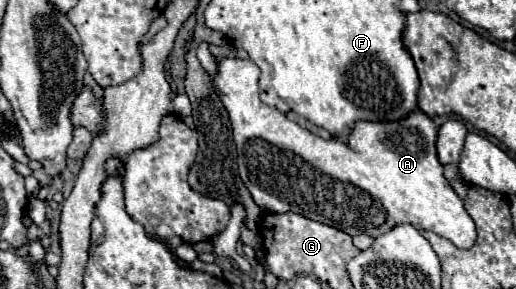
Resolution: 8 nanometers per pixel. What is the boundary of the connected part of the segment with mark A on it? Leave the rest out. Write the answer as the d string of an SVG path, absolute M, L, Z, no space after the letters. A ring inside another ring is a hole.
M221 58L221 60L217 60L217 74L215 74L211 80L213 80L213 90L221 96L221 102L223 102L223 106L225 106L227 114L229 114L231 128L233 128L233 140L235 140L235 144L237 144L237 154L241 156L241 160L245 160L245 186L249 188L255 204L257 204L263 212L267 212L267 214L275 214L275 212L277 212L277 214L279 214L279 212L281 212L281 214L283 214L283 212L295 212L295 214L301 214L301 216L305 216L305 218L309 218L309 220L315 220L315 222L333 226L333 228L337 228L337 230L341 230L341 232L345 232L345 234L349 234L349 236L357 236L357 234L379 236L379 234L387 232L389 228L393 228L393 226L397 226L397 224L411 224L411 226L415 226L415 228L425 228L425 230L431 230L431 232L435 232L435 234L451 240L457 248L471 248L471 246L473 246L473 242L475 242L475 238L477 238L475 224L473 224L471 216L465 212L461 198L455 194L455 190L449 186L449 182L447 182L445 176L443 176L443 166L441 166L441 162L439 162L439 158L437 158L437 148L435 148L437 130L439 130L439 128L437 128L437 124L435 124L425 112L413 110L413 112L409 112L405 118L395 120L395 122L367 122L367 120L359 120L359 122L355 122L355 126L353 126L347 142L341 142L341 140L337 140L337 138L325 140L325 138L321 138L321 136L317 136L317 134L307 132L305 128L301 128L297 122L289 120L289 118L287 118L283 112L279 112L277 108L269 108L267 104L261 102L261 98L259 98L259 84L257 84L257 80L259 80L259 68L257 68L257 64L253 64L251 60ZM311 166L313 166L315 170L323 172L323 178L329 176L329 178L339 180L339 182L343 182L343 184L317 182L317 174L311 172Z

